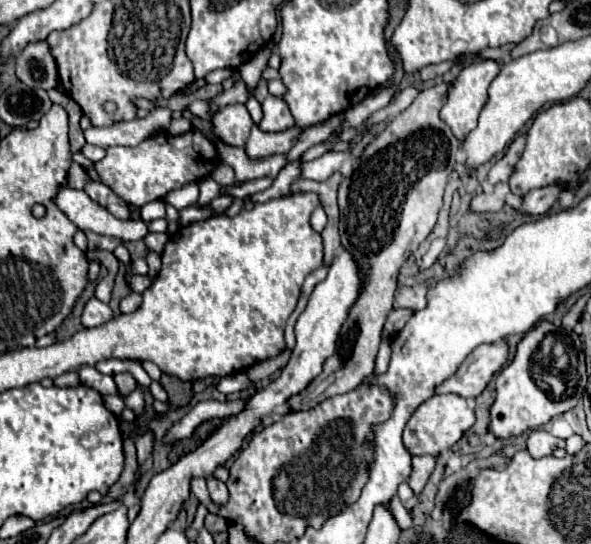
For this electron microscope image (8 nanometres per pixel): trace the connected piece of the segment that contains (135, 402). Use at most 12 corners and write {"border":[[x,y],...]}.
{"border":[[136,388],[126,396],[126,408],[134,412],[136,420],[144,412],[142,390]]}

